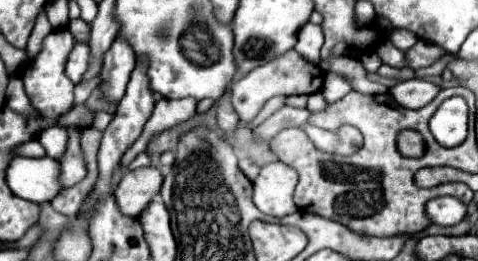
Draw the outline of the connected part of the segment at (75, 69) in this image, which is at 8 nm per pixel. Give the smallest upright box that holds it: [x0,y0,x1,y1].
[67,43,91,83]

